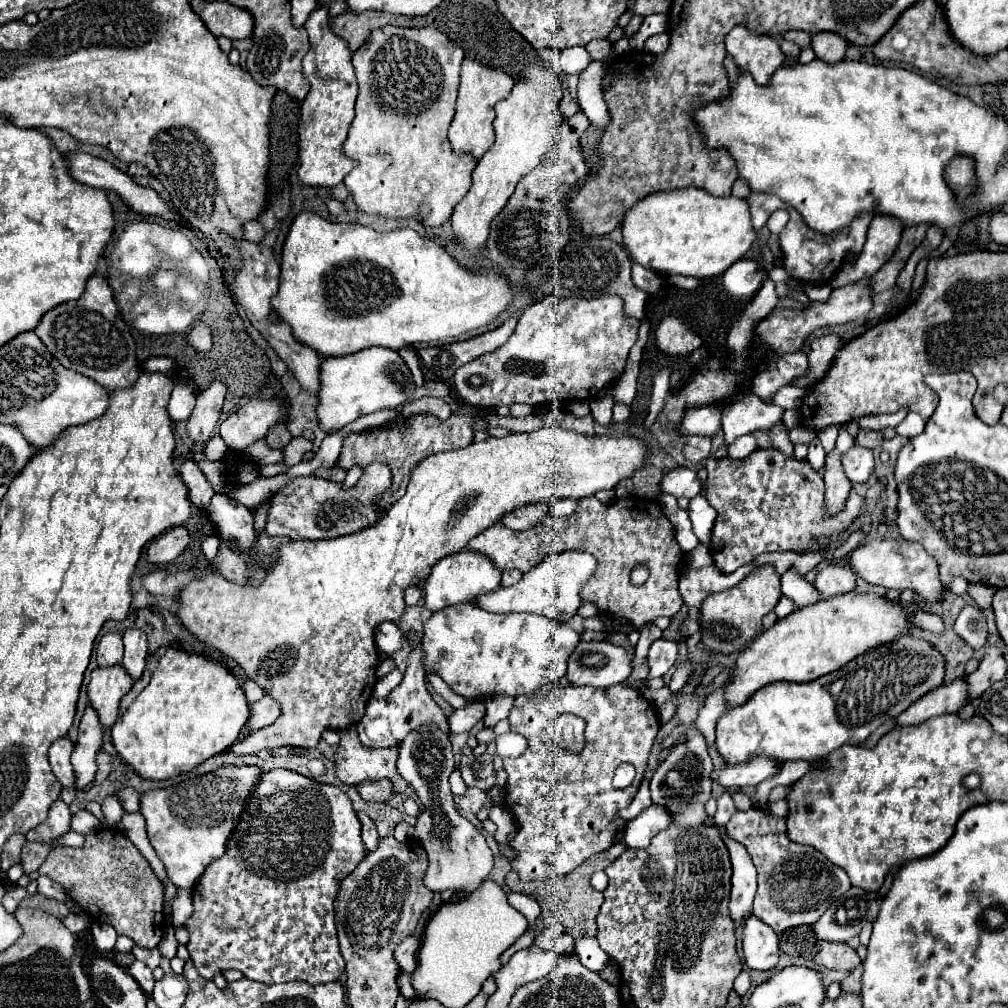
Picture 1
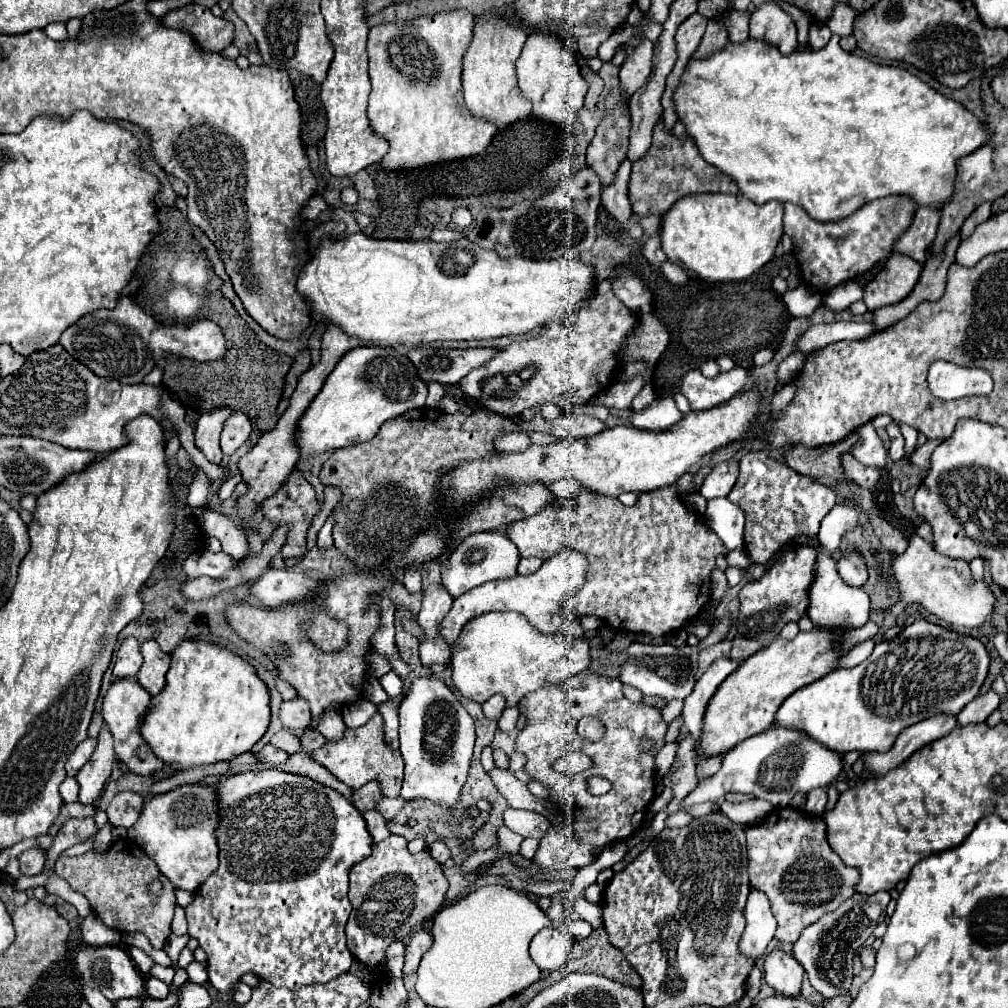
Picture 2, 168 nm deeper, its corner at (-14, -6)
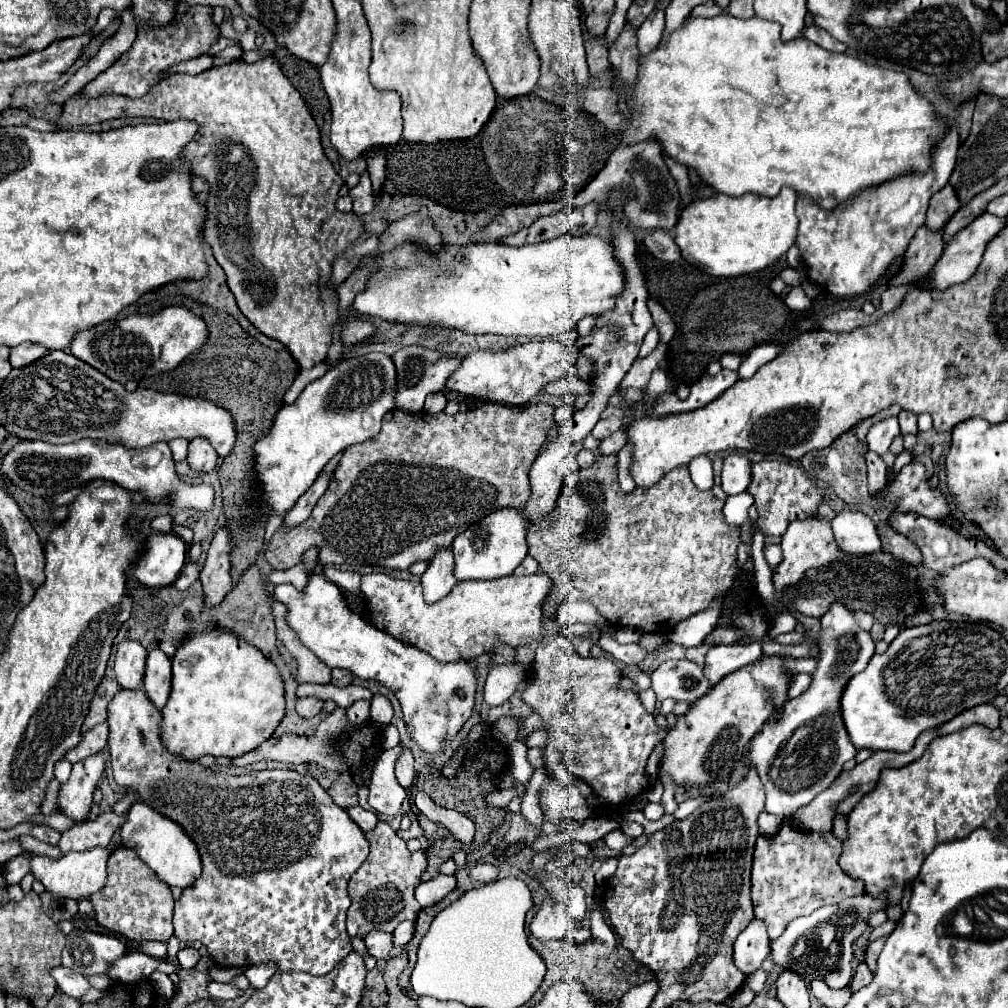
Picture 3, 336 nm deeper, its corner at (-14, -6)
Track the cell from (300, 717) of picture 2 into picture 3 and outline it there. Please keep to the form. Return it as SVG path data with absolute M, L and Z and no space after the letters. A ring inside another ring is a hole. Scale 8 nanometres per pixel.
M308 696L308 698L300 698L300 700L298 700L296 712L298 712L302 718L312 718L312 716L316 716L316 714L322 712L322 706L324 706L322 700Z

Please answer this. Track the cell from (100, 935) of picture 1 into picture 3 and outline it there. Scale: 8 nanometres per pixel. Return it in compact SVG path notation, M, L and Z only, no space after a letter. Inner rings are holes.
M132 952L132 954L124 954L122 958L118 958L118 962L110 966L110 978L130 984L130 982L146 980L156 970L164 974L172 974L172 972L178 972L178 966L168 960L164 962L140 952Z

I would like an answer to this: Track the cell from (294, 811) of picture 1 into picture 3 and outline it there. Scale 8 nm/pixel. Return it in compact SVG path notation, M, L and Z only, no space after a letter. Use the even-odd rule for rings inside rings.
M118 690L108 706L108 724L110 724L108 750L112 756L114 780L124 788L132 788L144 804L152 806L156 812L164 814L166 818L170 818L178 826L182 826L182 830L186 830L186 834L198 846L198 854L202 858L202 874L192 886L186 886L182 890L182 896L176 900L174 936L180 942L196 942L198 940L200 944L204 944L208 948L210 958L218 966L246 968L246 966L274 960L274 962L278 962L278 970L308 972L312 976L322 976L322 974L330 972L352 950L350 936L346 932L346 910L350 908L350 898L348 898L346 886L348 886L350 876L360 868L360 864L368 856L370 844L364 838L364 832L360 830L358 824L354 824L354 820L348 818L344 808L340 808L332 802L328 792L312 776L306 776L306 774L300 774L294 770L262 770L262 772L248 772L244 776L230 776L226 772L214 772L214 770L204 768L200 764L190 764L190 762L182 760L182 756L170 754L162 742L162 736L160 736L160 716L162 716L162 712L148 700L144 690Z

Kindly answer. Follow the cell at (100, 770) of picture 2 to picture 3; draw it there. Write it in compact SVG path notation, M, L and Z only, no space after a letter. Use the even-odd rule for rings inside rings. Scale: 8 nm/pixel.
M106 754L90 756L82 762L76 762L68 782L60 784L58 794L58 808L64 816L74 820L76 824L88 820L90 806L92 806L92 792L104 772Z

